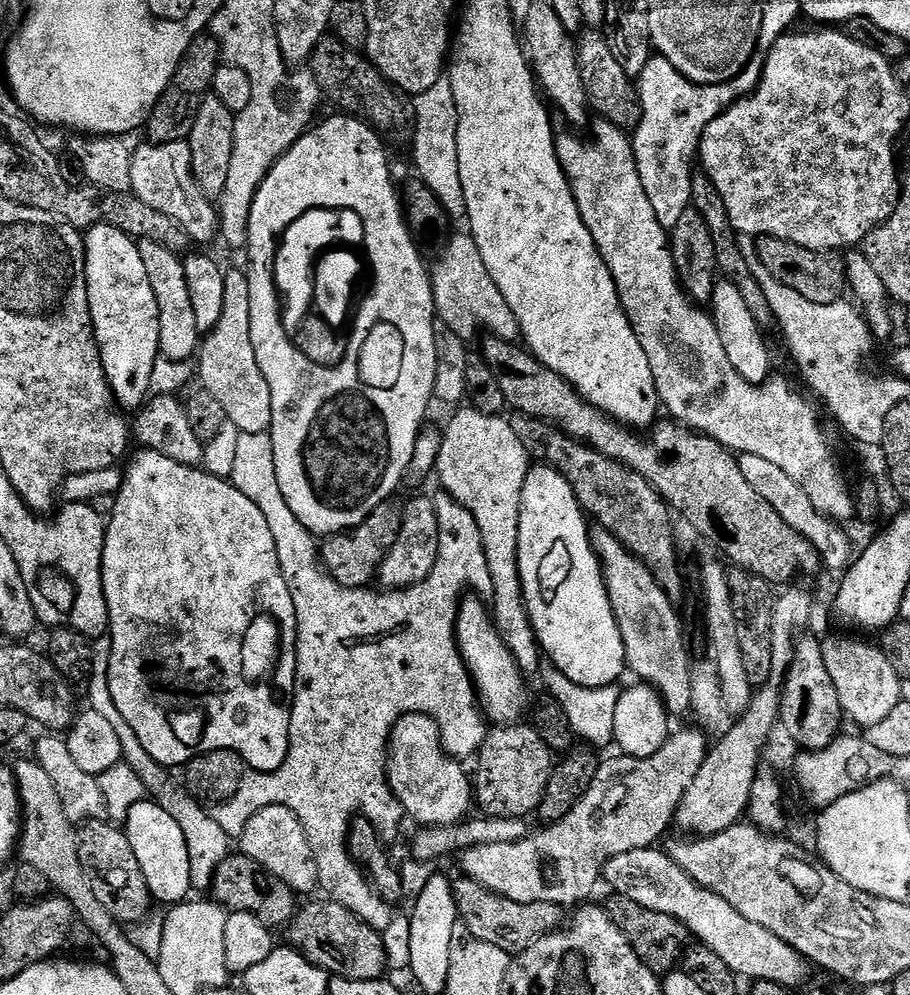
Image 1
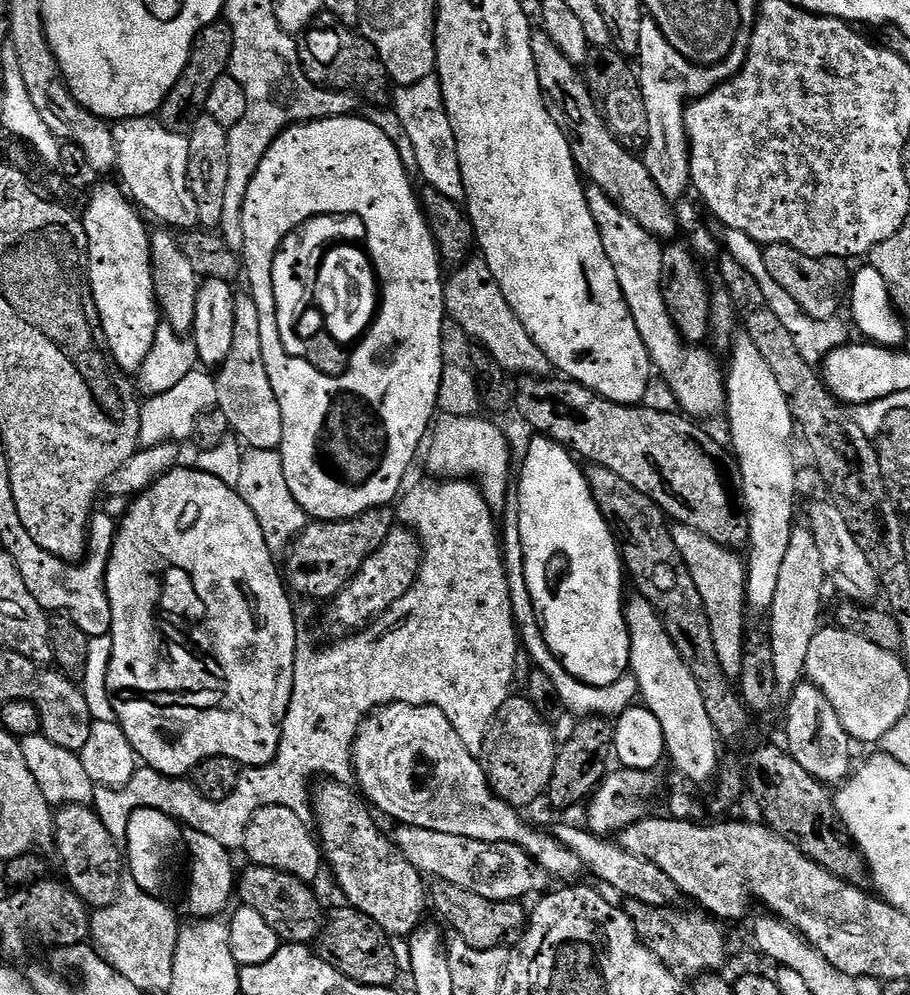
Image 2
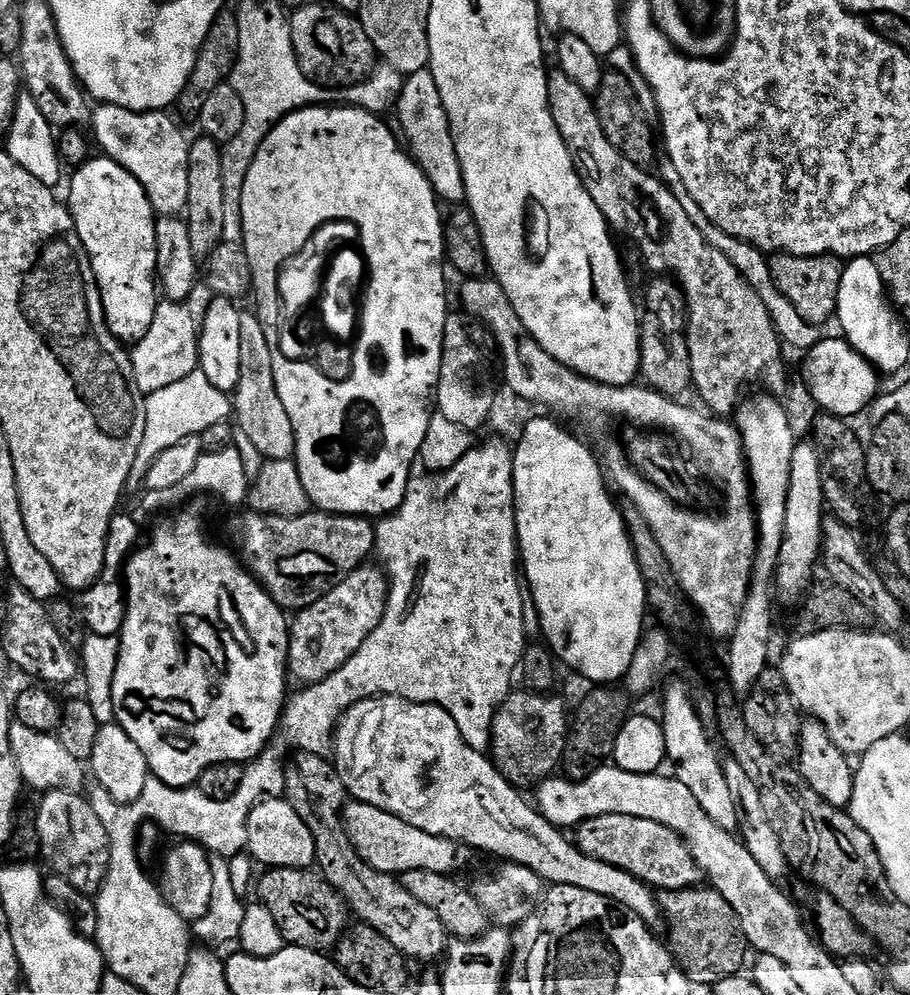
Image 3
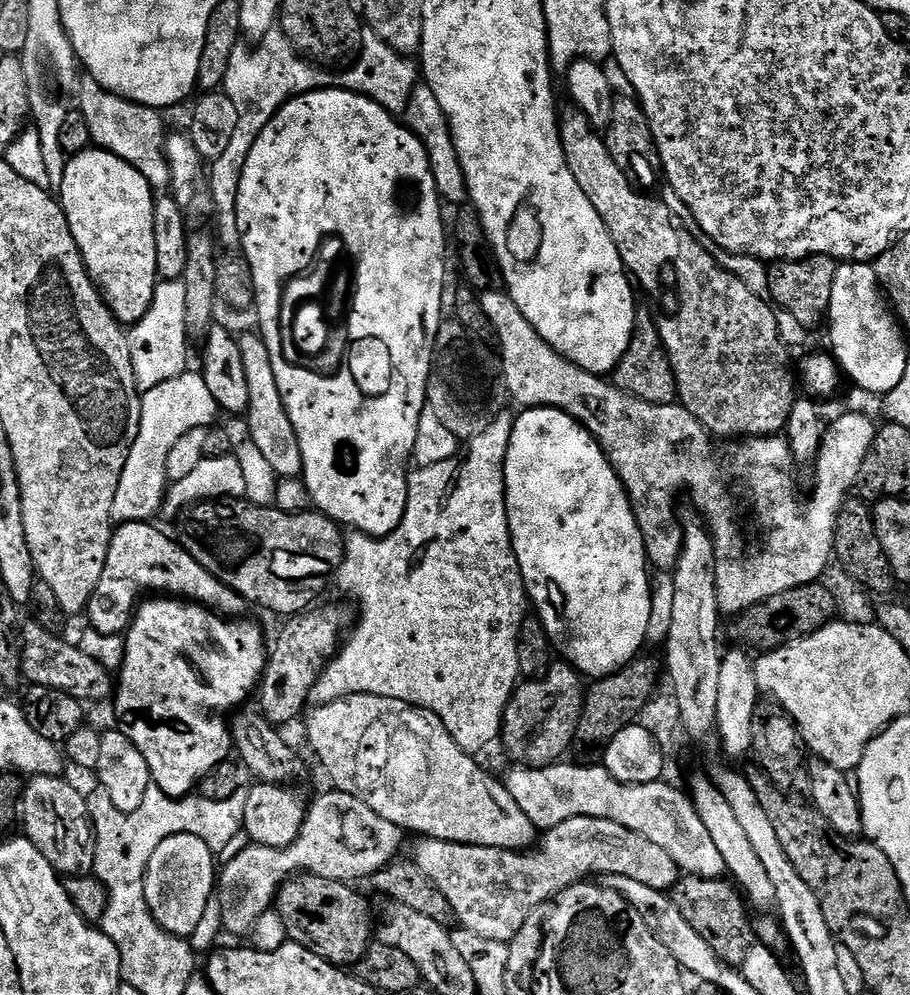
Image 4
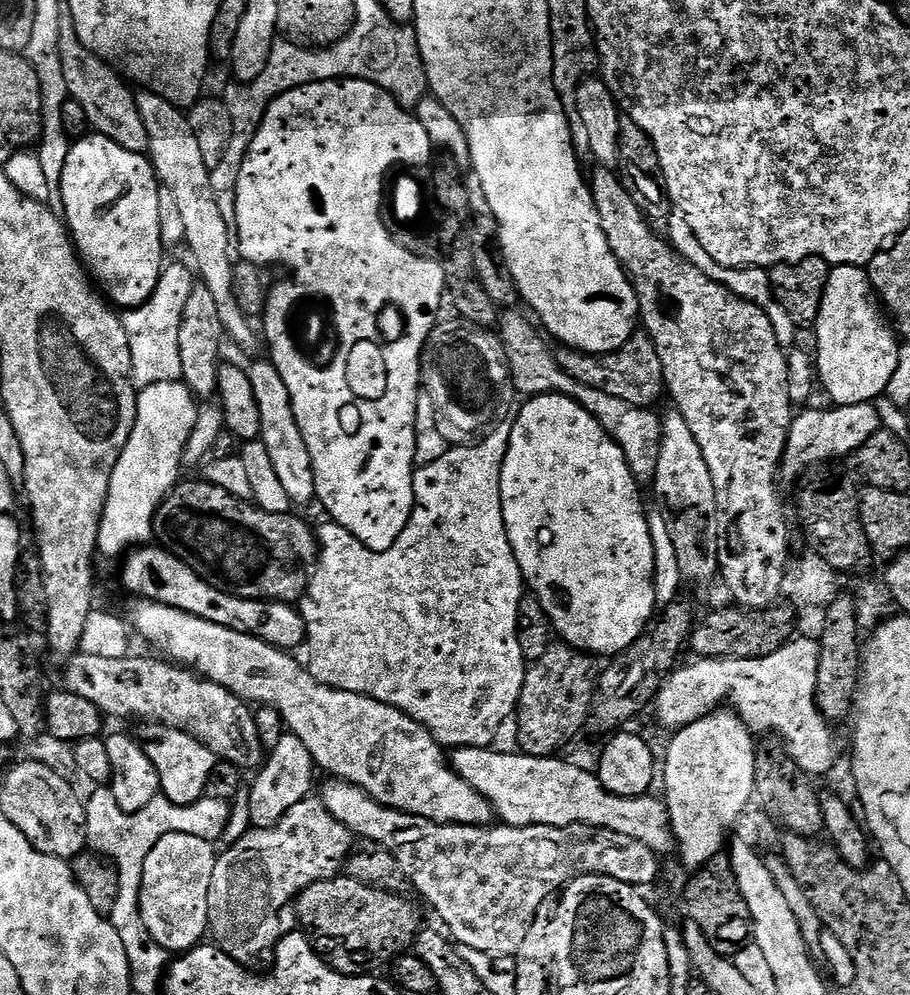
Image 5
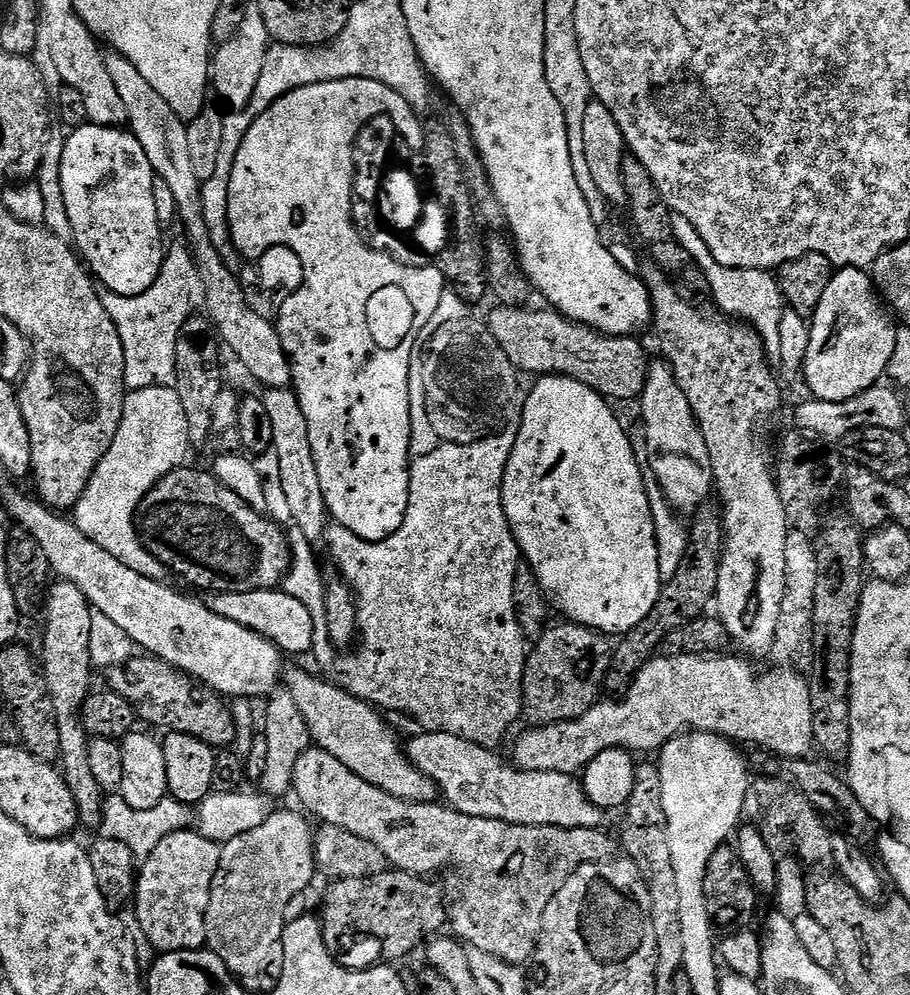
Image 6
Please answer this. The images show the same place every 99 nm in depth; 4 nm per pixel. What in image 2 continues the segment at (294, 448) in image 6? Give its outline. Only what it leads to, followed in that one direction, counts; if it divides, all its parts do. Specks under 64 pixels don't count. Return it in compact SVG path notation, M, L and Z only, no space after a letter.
M237 295L232 354L220 365L214 376L217 386L216 403L229 420L231 431L249 449L272 450L279 449L282 442L282 410L262 362L261 329L260 311L258 306L254 306L251 295Z

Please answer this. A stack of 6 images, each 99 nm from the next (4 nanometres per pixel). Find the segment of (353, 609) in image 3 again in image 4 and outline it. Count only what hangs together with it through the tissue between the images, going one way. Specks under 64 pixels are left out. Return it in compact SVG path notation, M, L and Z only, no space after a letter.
M330 604L322 609L315 607L291 617L277 642L271 649L270 659L261 677L259 709L264 718L274 726L288 724L305 711L306 700L312 696L313 686L327 667L328 661L339 651L341 634L353 625L351 610L342 604Z

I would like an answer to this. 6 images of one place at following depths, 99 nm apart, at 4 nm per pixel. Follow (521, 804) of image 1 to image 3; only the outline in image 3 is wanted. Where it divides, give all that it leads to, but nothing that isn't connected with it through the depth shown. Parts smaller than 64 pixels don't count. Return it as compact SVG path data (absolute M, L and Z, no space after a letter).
M513 690L496 711L490 759L513 786L521 790L535 789L555 773L552 771L556 767L561 767L569 731L569 709L568 712L564 709L556 694Z

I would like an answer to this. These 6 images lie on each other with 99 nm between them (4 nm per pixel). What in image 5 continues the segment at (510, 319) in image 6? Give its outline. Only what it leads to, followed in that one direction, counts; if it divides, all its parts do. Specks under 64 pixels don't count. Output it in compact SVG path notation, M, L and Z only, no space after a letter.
M637 331L617 352L608 352L597 356L591 361L592 376L584 376L584 367L590 363L589 357L583 352L564 350L558 356L560 370L570 374L572 378L582 381L594 390L602 390L602 394L611 394L613 398L622 398L622 402L630 402L630 406L652 408L665 395L664 367L662 358L658 358L658 350L647 332Z

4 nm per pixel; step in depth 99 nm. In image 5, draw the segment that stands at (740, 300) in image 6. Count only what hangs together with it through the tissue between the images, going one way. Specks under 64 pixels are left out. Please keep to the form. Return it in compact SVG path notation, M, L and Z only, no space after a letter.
M673 211L671 215L667 217L667 220L669 219L669 233L667 232L667 235L670 237L672 247L688 263L694 265L698 270L702 270L702 274L706 274L711 280L721 284L722 287L729 288L734 294L738 294L764 309L764 313L767 314L774 326L774 334L778 338L778 342L785 350L791 349L795 345L792 343L796 340L798 325L792 321L790 314L786 314L786 310L782 310L782 306L776 301L776 296L772 293L772 283L768 277L768 272L762 268L727 268L718 262L714 262L714 258L710 258L710 254L706 254L706 246L702 246L702 242L698 242L698 238L694 234L694 230L690 230L690 222L686 222L682 213Z

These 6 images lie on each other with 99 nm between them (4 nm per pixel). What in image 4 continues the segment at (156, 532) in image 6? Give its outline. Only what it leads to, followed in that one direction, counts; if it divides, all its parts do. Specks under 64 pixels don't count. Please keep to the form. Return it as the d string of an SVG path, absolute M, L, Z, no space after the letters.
M245 498L203 500L183 513L176 526L175 539L188 551L190 558L198 562L198 566L206 566L214 578L230 586L230 590L247 600L249 605L269 608L283 618L309 611L317 603L315 600L327 590L328 579L337 575L344 562L345 533L341 525L319 510L284 512L277 506L251 504Z

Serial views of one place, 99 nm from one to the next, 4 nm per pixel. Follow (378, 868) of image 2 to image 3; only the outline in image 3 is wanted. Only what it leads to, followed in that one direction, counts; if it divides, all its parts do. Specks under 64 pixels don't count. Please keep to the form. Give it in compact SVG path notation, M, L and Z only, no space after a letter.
M301 752L293 757L292 761L287 761L284 769L284 792L288 803L294 806L294 810L298 810L298 818L302 818L302 822L306 822L310 834L314 834L315 867L320 875L328 880L330 886L334 886L336 891L344 897L344 903L354 913L357 921L367 924L369 928L378 930L378 934L382 934L382 938L387 938L409 961L436 960L439 956L441 959L445 955L450 936L444 923L438 918L438 914L434 914L434 910L430 910L430 906L426 906L418 898L414 898L414 894L410 894L410 890L406 890L404 883L397 879L393 873L379 872L367 864L357 854L350 838L344 833L342 813L345 803L349 799L349 794L344 789L342 778L336 773L335 763L331 759L315 756L309 752Z

